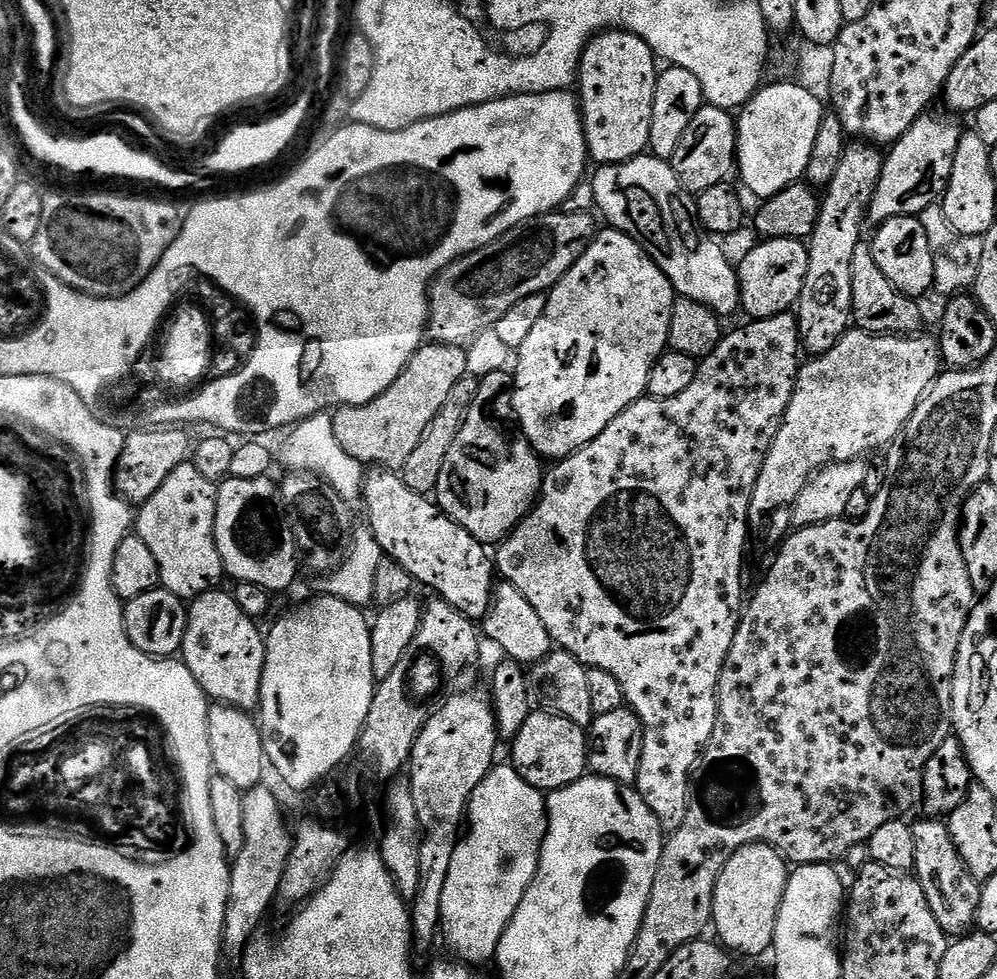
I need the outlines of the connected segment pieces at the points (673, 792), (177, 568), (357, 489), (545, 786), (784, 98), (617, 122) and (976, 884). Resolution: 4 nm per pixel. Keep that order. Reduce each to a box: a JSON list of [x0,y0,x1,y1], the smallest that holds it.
[[494,312,802,834],[134,462,226,602],[284,412,365,506],[510,710,589,794],[736,80,826,200],[578,30,657,165],[912,818,981,938]]

